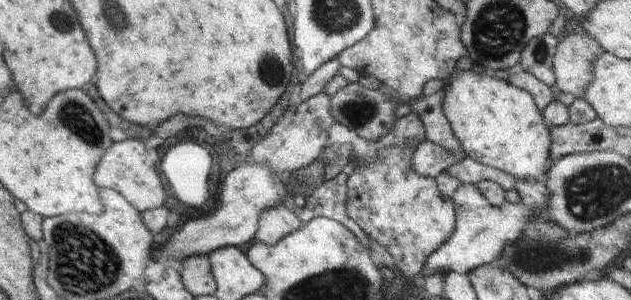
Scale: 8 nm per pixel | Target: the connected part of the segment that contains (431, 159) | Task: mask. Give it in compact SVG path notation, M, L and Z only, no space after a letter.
M427 139L416 148L414 156L412 156L412 165L416 173L421 176L435 178L442 172L446 172L448 168L458 164L460 160L462 159L454 152Z

